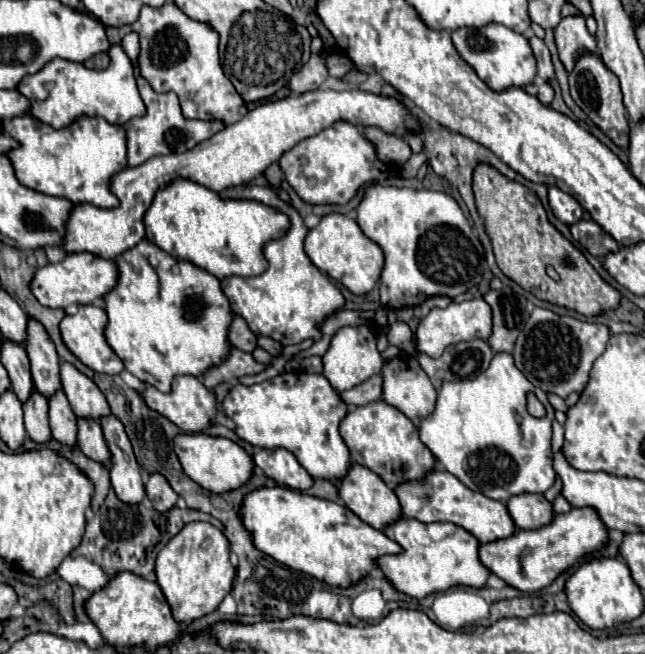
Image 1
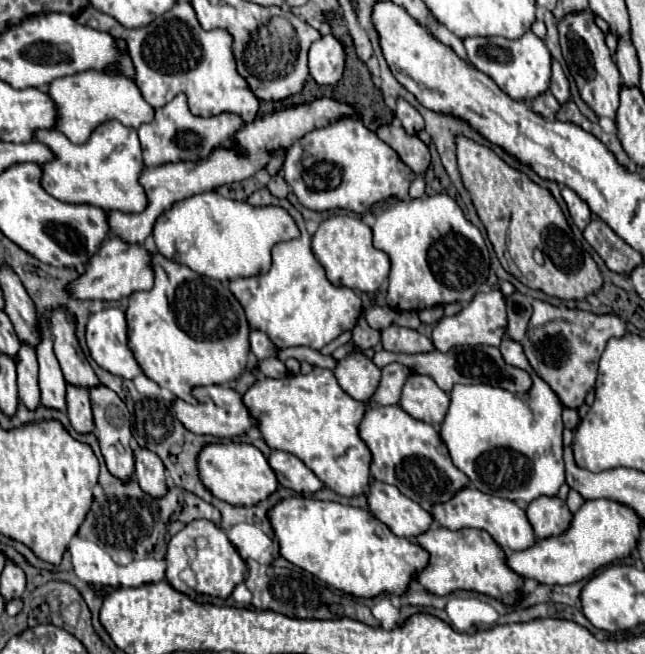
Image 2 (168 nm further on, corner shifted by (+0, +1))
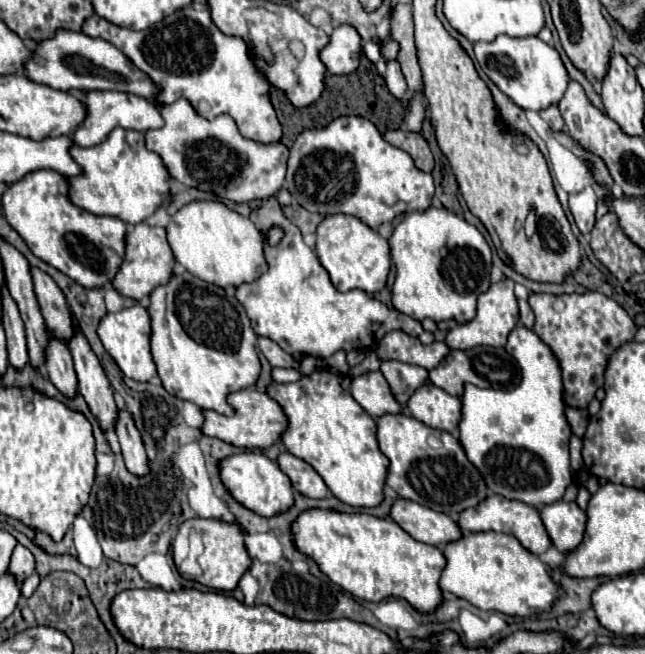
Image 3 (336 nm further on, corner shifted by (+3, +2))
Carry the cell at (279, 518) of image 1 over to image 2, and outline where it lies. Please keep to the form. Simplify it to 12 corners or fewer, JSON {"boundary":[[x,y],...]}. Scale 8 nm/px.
{"boundary":[[305,496],[269,518],[283,558],[355,598],[429,564],[361,508]]}

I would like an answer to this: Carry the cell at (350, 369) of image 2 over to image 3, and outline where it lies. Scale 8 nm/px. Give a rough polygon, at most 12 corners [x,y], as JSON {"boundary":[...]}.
{"boundary":[[384,375],[354,377],[352,397],[378,419],[398,413]]}

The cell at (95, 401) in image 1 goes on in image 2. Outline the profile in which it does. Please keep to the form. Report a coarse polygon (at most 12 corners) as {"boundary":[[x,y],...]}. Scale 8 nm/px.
{"boundary":[[51,310],[55,356],[67,382],[99,386],[75,336],[75,316]]}

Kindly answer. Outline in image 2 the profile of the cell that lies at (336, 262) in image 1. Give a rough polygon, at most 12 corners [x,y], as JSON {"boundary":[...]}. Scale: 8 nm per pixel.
{"boundary":[[331,216],[313,254],[333,286],[375,292],[389,276],[371,228]]}

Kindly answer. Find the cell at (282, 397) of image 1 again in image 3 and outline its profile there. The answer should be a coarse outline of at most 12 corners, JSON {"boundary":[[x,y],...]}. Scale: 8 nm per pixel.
{"boundary":[[326,369],[270,383],[280,441],[346,505],[382,501],[376,421]]}

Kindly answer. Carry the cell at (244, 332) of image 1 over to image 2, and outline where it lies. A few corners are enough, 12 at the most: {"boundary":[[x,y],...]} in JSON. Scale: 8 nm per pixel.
{"boundary":[[251,330],[251,352],[275,358],[277,346],[259,330]]}

